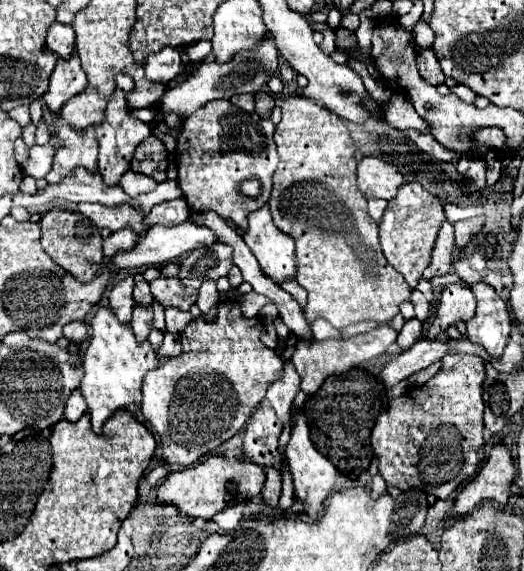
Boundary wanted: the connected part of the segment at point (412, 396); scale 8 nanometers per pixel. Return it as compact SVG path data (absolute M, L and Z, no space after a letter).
M446 355L442 359L440 371L422 387L410 387L404 395L388 403L388 411L376 419L372 429L372 449L378 457L378 471L388 483L388 493L392 497L408 491L420 489L436 499L450 497L464 481L474 477L482 467L484 455L484 423L482 423L482 383L486 379L484 361L478 355Z

